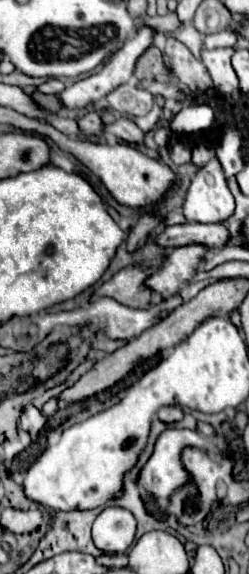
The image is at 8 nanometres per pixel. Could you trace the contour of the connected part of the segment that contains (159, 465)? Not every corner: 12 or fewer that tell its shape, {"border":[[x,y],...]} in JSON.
{"border":[[166,429],[140,469],[138,485],[160,499],[188,481],[186,445],[220,449],[190,429]]}

